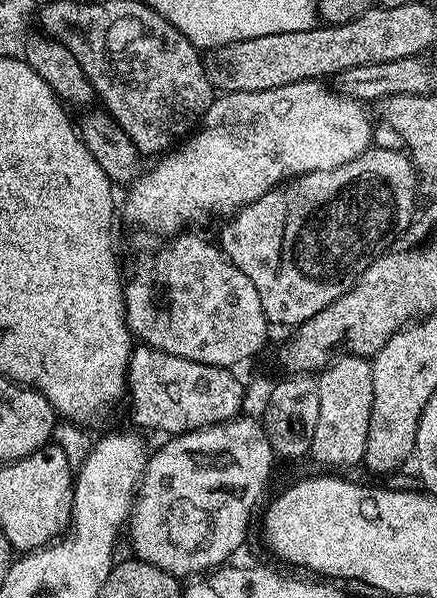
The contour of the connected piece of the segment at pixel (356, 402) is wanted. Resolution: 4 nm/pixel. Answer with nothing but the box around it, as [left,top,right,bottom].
[311,355,373,465]

